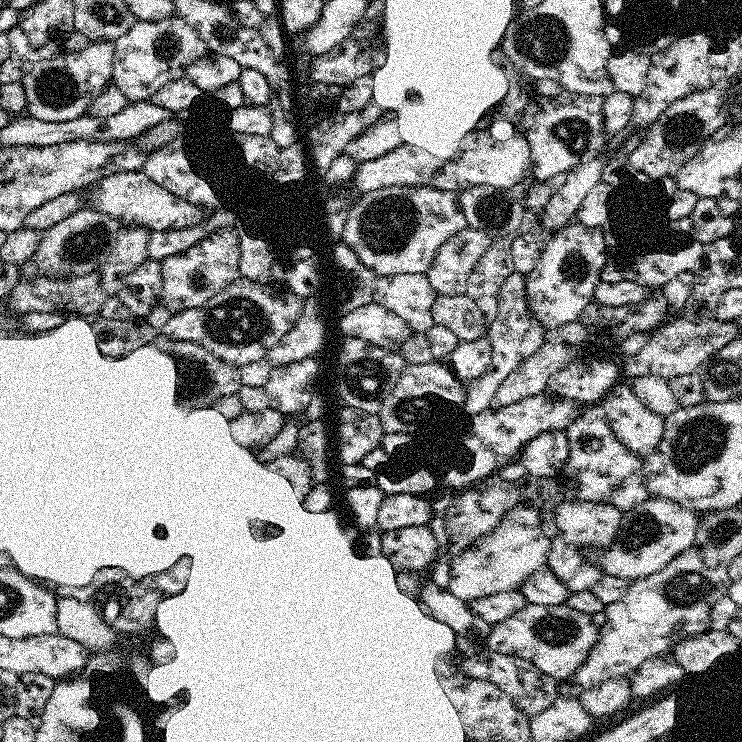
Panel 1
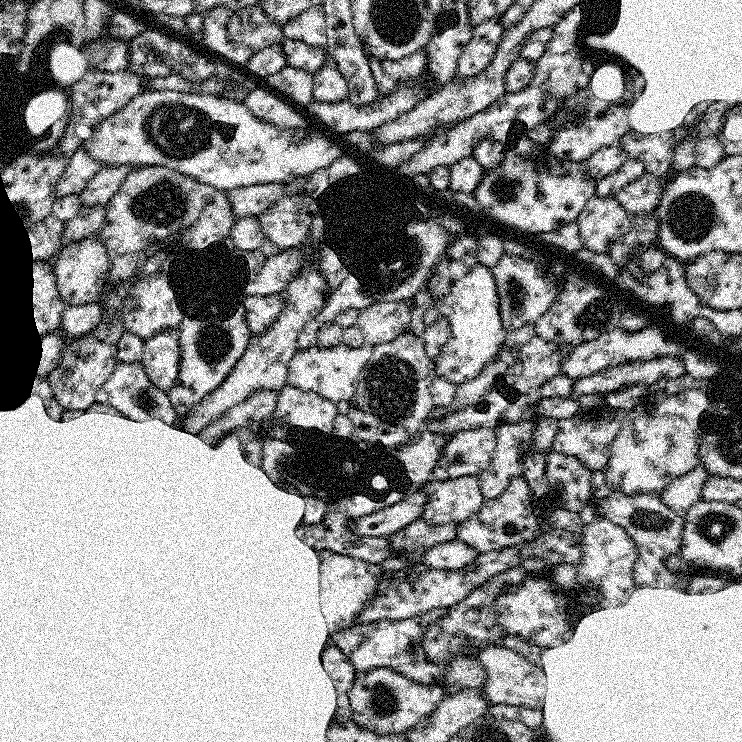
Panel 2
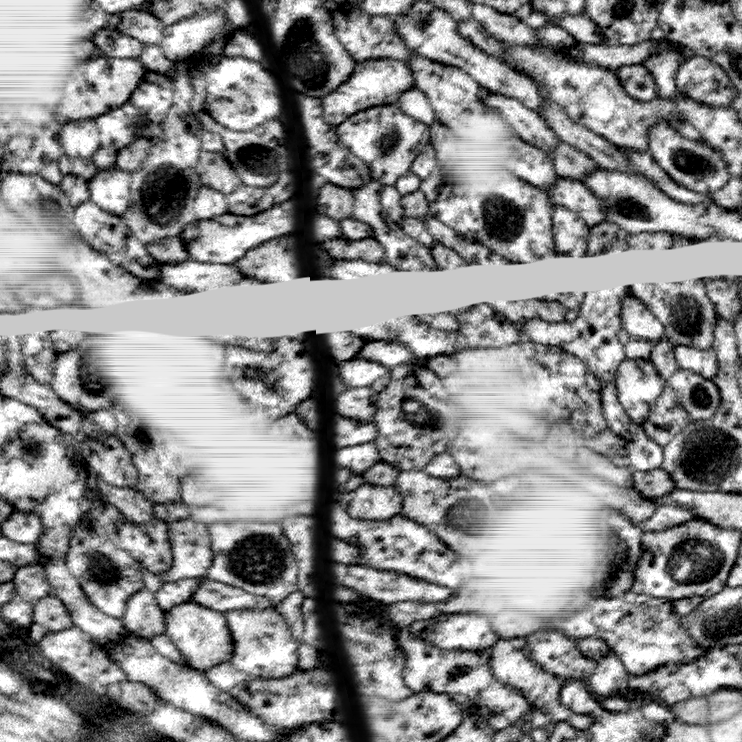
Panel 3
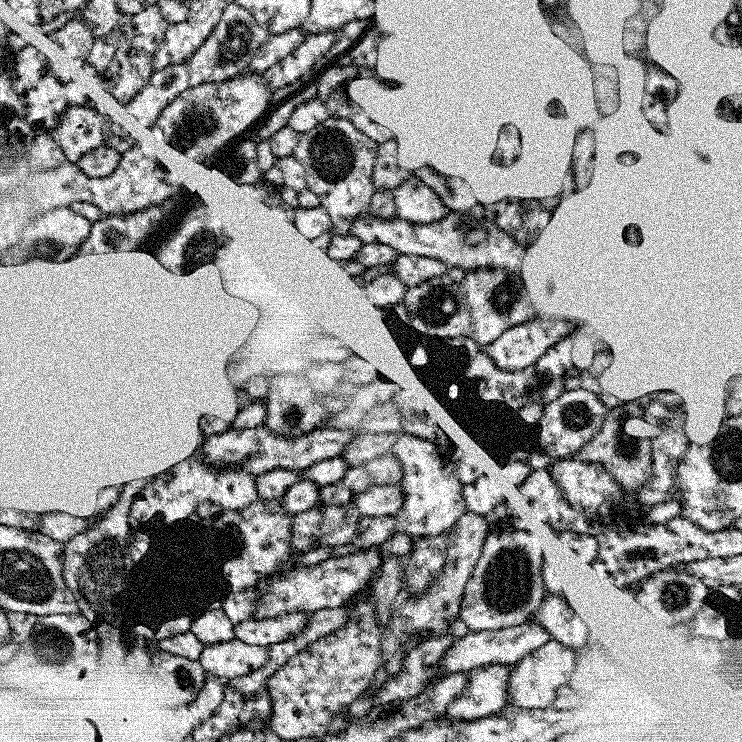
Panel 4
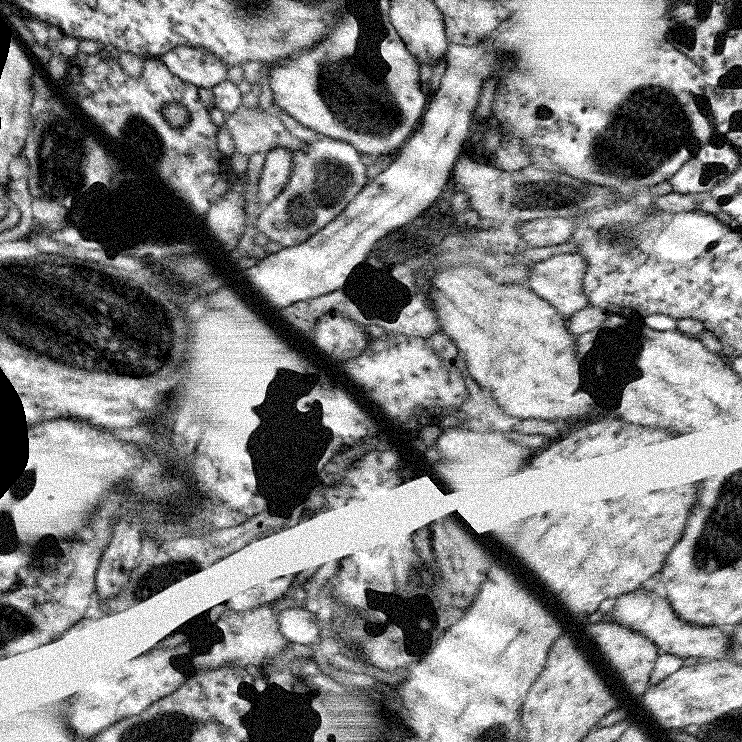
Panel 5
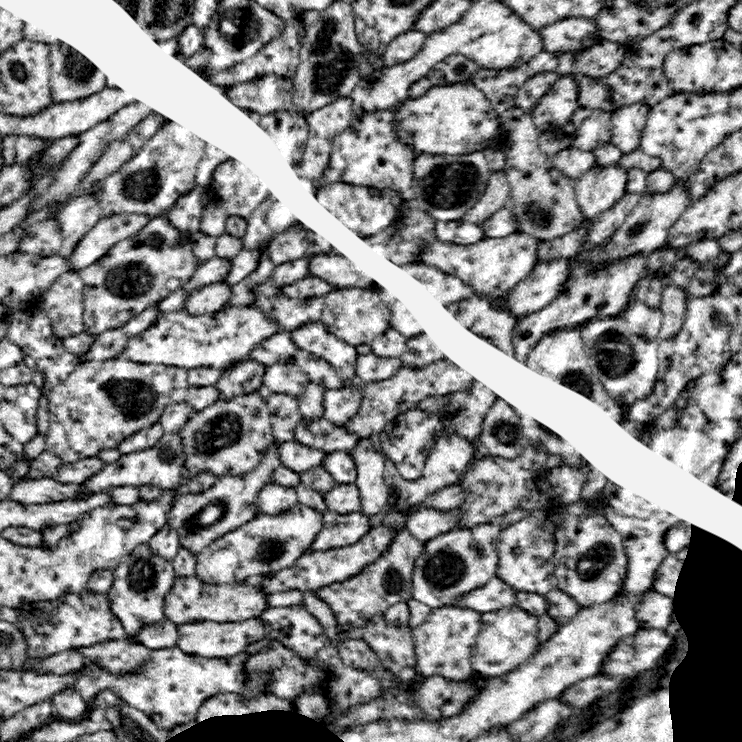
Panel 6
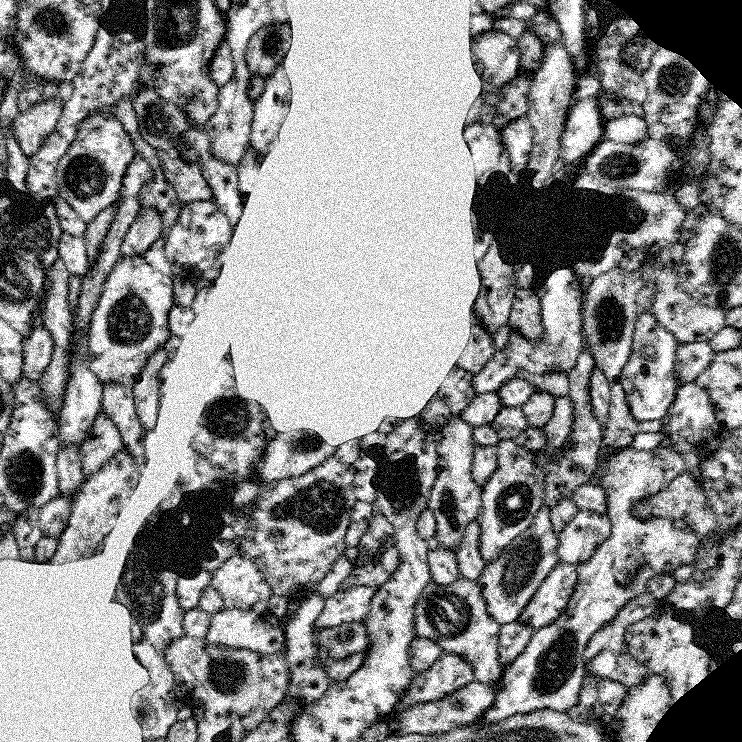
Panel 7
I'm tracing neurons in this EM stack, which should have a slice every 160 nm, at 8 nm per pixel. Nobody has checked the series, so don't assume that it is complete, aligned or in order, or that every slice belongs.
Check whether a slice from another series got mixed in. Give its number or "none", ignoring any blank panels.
5

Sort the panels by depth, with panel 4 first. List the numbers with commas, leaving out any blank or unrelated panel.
4, 3, 6, 7, 1, 2

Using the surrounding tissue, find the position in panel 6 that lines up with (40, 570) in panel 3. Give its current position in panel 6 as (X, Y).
(644, 580)

